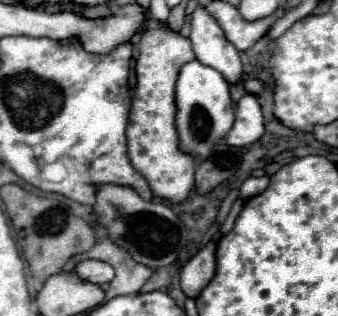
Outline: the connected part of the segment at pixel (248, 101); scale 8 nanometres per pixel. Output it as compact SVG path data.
M245 93L235 107L235 123L223 141L233 147L245 147L255 143L263 135L263 131L265 127L263 127L261 107L255 95Z

